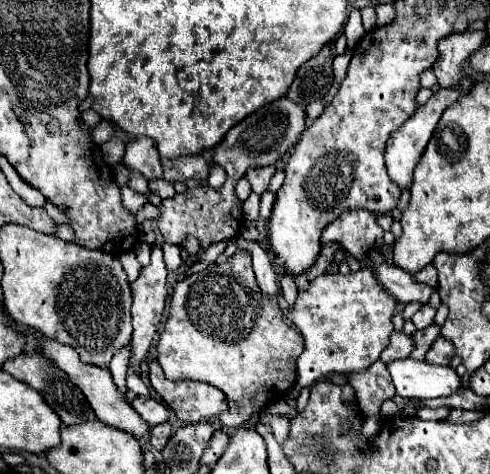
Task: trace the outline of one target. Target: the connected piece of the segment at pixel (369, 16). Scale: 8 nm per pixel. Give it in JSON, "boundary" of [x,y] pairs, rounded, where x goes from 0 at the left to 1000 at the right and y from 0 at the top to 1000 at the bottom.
{"boundary":[[[743,15],[743,19],[735,19],[735,32],[739,32],[739,57],[743,57],[743,65],[755,65],[755,61],[763,61],[763,53],[767,53],[767,27],[763,27],[763,15]]]}

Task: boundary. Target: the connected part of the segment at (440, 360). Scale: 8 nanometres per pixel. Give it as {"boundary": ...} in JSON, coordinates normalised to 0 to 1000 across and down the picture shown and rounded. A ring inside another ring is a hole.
{"boundary":[[[894,711],[878,732],[878,741],[869,745],[869,762],[886,770],[918,770],[922,753],[927,753],[927,732],[922,724],[914,724],[914,715],[902,711]]]}

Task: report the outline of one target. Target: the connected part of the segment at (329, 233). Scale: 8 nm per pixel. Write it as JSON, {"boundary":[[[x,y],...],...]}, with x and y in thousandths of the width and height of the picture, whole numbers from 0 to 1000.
{"boundary":[[[718,441],[682,462],[657,492],[657,513],[690,508],[731,551],[747,546],[759,521],[780,521],[784,487],[767,475],[767,454],[747,441]]]}

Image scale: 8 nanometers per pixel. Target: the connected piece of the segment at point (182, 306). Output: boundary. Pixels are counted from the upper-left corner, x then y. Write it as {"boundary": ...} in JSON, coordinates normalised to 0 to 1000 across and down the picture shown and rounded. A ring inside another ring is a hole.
{"boundary":[[[486,525],[461,555],[437,559],[412,576],[392,576],[363,593],[351,618],[347,669],[322,724],[322,766],[339,800],[351,804],[416,804],[461,833],[465,867],[449,871],[453,901],[490,901],[522,867],[571,846],[604,812],[604,757],[616,745],[616,707],[576,673],[567,639],[539,627],[522,601],[514,551],[502,525]]]}

